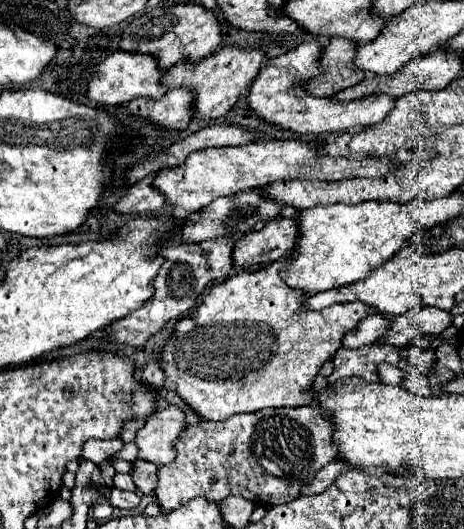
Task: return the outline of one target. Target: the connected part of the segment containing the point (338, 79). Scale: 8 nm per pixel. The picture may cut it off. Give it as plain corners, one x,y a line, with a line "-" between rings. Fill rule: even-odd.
340,37
330,39
330,43
322,49
320,79
308,79
308,83
304,83
304,87
308,87
308,93
328,97
360,83
364,79
364,73
352,67
356,47
358,45

